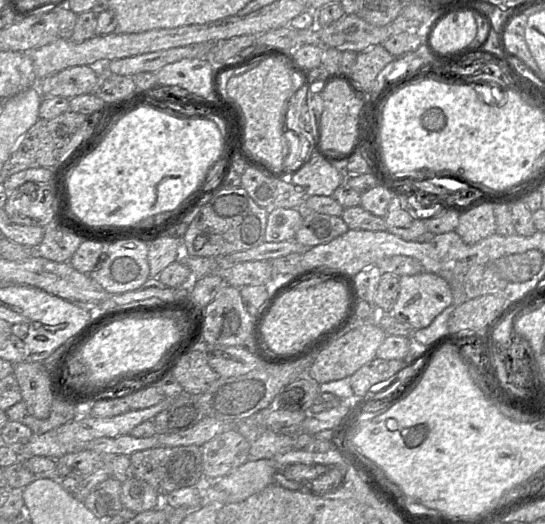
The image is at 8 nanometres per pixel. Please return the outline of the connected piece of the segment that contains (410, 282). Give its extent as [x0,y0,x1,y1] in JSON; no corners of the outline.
[391,271,453,330]

